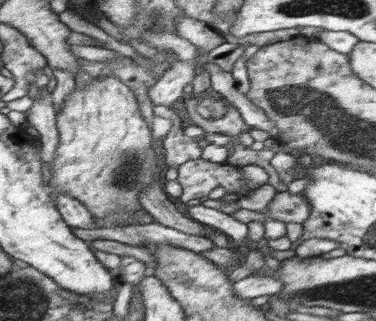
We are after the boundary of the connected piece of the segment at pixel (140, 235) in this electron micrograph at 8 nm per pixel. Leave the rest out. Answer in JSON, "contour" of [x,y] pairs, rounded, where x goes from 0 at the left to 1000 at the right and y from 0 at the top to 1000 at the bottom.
{"contour":[[[402,695],[375,701],[332,701],[330,707],[263,707],[263,717],[231,717],[231,748],[287,748],[327,760],[394,766],[394,760],[452,760],[487,779],[537,788],[577,769],[572,754],[535,732],[492,729],[436,698]]]}

